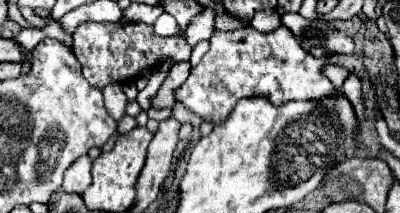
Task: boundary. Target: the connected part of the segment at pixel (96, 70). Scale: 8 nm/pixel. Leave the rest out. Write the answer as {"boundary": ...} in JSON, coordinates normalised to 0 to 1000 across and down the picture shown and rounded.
{"boundary":[[[203,108],[183,155],[183,249],[208,315],[208,362],[228,399],[238,399],[243,418],[258,418],[278,390],[338,380],[353,352],[358,315],[393,305],[408,277],[433,277],[438,296],[443,286],[468,286],[478,268],[478,221],[453,174],[398,174],[398,164],[388,164],[383,127],[363,117],[363,108],[323,108],[318,127],[308,127],[303,108]]]}

